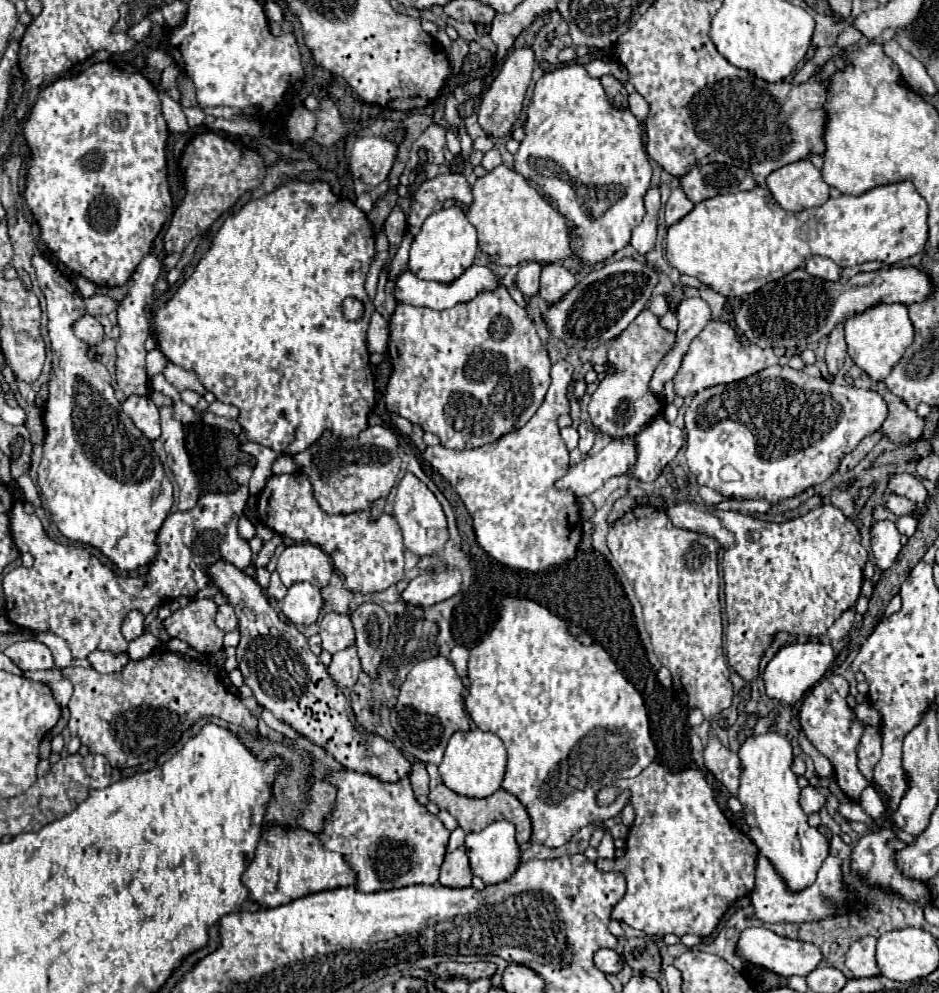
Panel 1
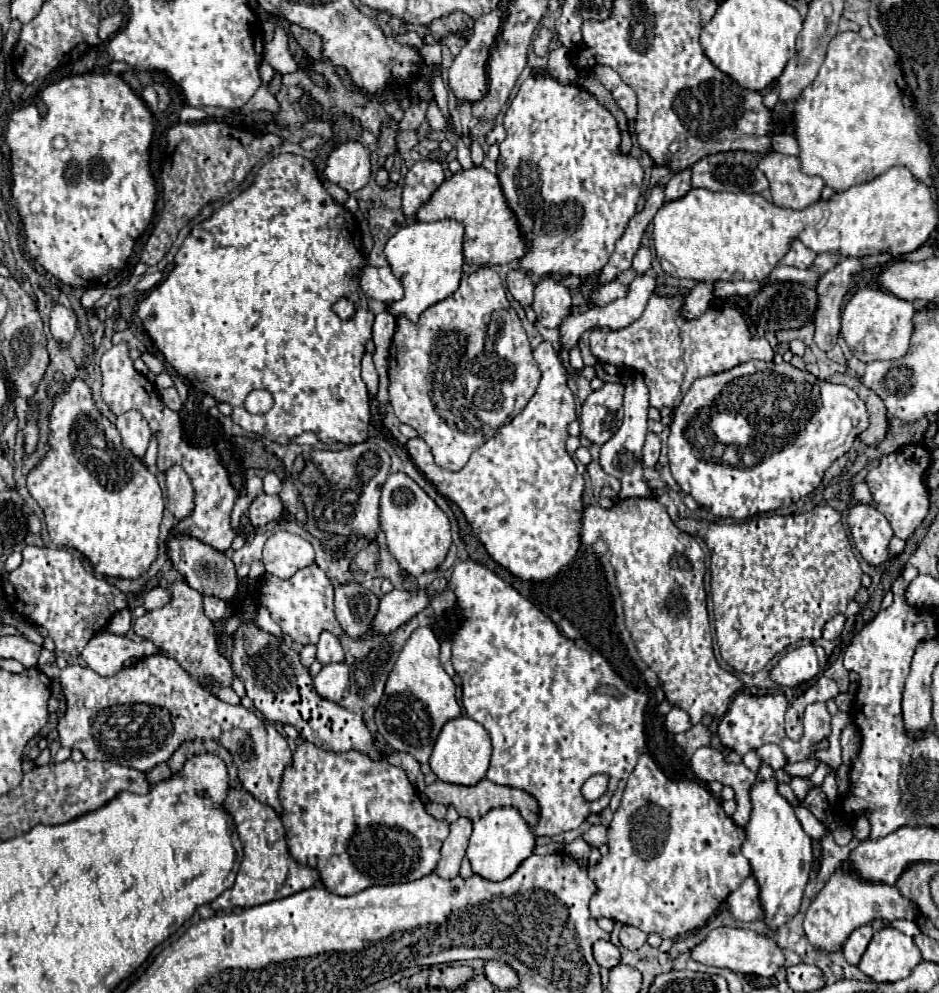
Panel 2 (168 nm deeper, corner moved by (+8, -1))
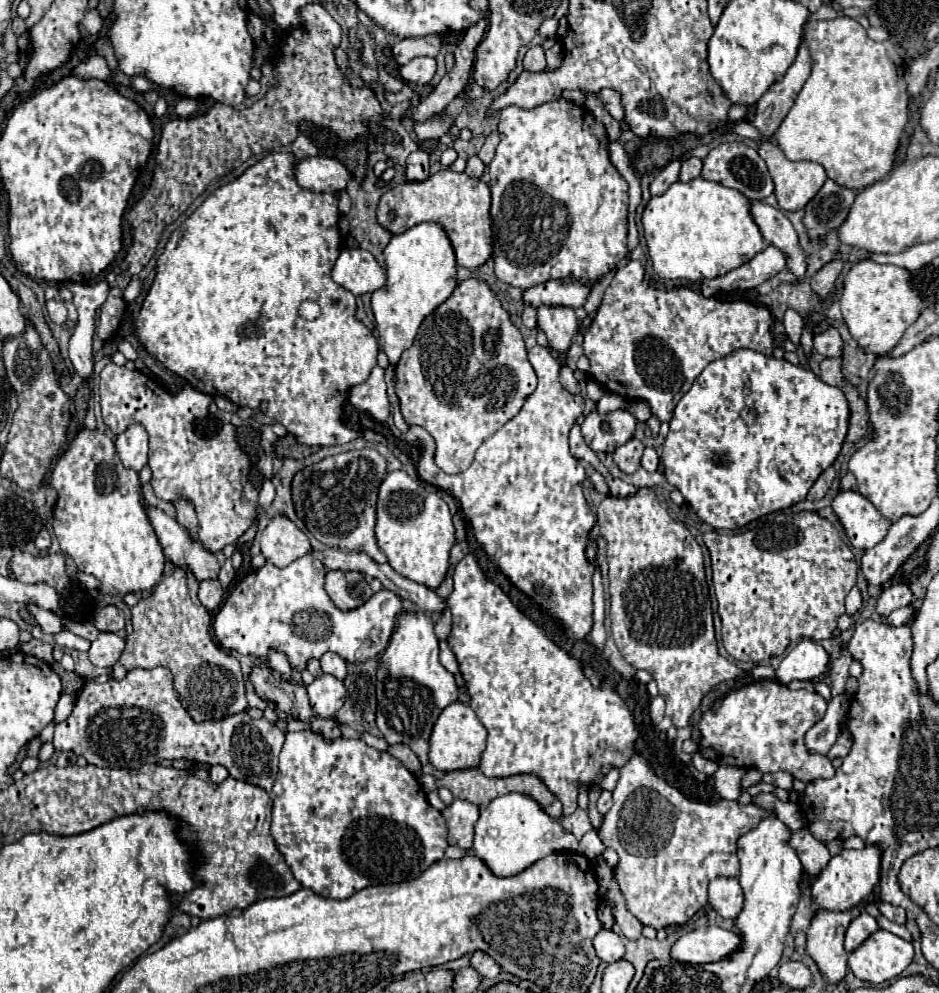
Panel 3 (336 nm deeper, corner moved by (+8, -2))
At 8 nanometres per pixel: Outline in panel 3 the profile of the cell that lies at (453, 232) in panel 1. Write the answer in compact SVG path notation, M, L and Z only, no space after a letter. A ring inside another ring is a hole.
M435 222L417 224L389 240L383 250L387 270L387 294L373 294L371 308L377 316L379 346L385 350L391 364L397 364L401 352L409 348L427 314L443 304L457 286L455 250L447 232Z

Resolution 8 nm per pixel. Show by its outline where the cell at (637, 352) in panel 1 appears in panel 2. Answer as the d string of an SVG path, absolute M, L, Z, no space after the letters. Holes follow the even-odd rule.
M603 385L581 407L581 435L591 443L607 443L623 419L623 385Z

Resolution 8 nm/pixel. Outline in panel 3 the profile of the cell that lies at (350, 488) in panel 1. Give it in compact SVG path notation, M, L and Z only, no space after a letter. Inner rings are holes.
M363 448L363 450L351 450L351 452L323 458L321 462L315 462L315 464L299 470L291 482L291 496L293 496L293 506L295 506L297 518L301 518L305 528L325 546L339 548L339 550L365 552L375 562L385 564L387 556L377 546L375 530L373 530L375 528L375 502L377 502L379 486L385 478L385 468L387 468L387 462L377 450Z

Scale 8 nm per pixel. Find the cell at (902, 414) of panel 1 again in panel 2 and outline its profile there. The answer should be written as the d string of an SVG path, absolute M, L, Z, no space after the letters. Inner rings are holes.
M857 385L857 387L855 387L855 393L859 395L859 399L865 401L867 411L869 411L869 427L859 433L859 439L861 439L865 445L879 445L879 443L885 439L887 429L889 429L889 421L887 421L887 415L885 415L885 405L883 405L883 401L881 401L871 389L867 389L865 385Z

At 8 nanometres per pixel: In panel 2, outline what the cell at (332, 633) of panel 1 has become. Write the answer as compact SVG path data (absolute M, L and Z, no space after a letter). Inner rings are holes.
M323 631L319 643L317 643L317 661L321 665L329 663L341 663L343 661L343 647L339 639L327 631Z

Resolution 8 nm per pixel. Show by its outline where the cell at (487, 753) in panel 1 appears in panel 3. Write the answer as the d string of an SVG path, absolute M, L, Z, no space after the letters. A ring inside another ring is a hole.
M455 702L447 706L441 716L435 722L431 740L429 740L429 762L441 770L441 772L453 772L453 770L469 770L477 768L481 762L481 754L485 752L485 740L487 740L487 730L475 716L475 712L461 704Z

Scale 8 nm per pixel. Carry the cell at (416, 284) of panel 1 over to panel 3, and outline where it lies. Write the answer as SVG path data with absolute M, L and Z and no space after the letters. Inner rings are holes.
M343 248L333 266L333 280L355 296L373 294L387 284L387 274L371 252L361 248Z

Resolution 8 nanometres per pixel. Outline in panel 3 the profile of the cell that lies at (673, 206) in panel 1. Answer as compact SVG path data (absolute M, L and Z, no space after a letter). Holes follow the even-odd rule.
M687 158L681 164L681 172L679 172L679 182L691 182L695 178L699 178L701 174L701 160L699 158Z

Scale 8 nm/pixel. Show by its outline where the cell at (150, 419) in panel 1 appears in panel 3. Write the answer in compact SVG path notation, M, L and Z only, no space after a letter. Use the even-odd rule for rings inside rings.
M131 424L125 432L121 432L115 440L115 446L125 468L139 472L147 464L149 436L141 424Z

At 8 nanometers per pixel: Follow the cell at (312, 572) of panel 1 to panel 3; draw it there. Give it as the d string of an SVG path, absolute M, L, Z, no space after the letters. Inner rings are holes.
M285 516L273 518L261 534L261 554L277 568L285 568L309 552L309 538Z

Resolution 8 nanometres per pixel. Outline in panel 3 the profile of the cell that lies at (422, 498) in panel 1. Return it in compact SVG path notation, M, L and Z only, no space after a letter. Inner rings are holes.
M403 470L387 474L381 482L375 536L395 572L427 588L437 588L441 584L449 568L449 550L455 544L451 512L437 494L425 492Z

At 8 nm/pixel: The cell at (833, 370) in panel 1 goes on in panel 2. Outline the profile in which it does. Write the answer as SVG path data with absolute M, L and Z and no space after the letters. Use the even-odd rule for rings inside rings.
M845 259L831 271L827 271L819 281L817 281L817 295L819 303L815 309L815 337L813 343L829 351L839 337L839 313L841 313L841 303L843 295L849 291L853 285L855 273L861 271L861 259Z

